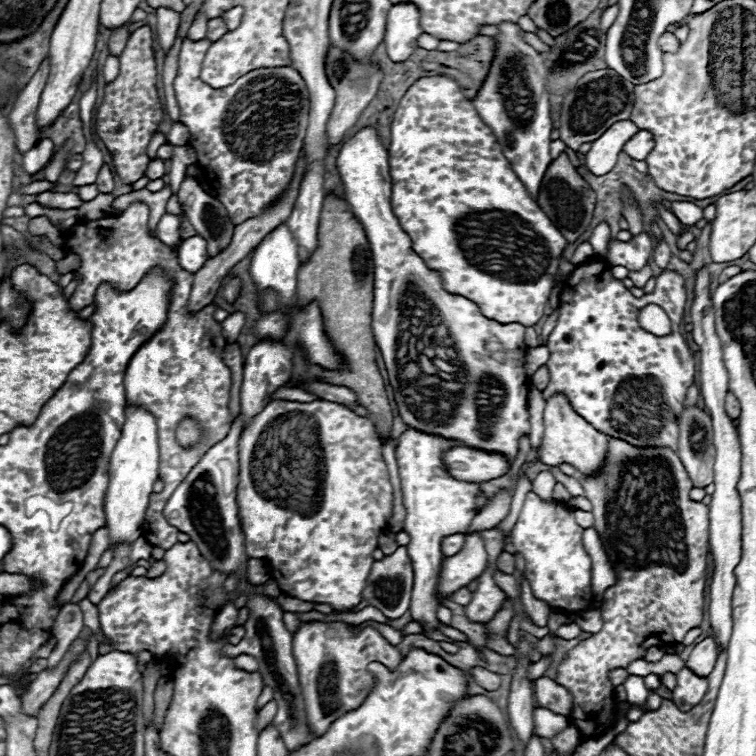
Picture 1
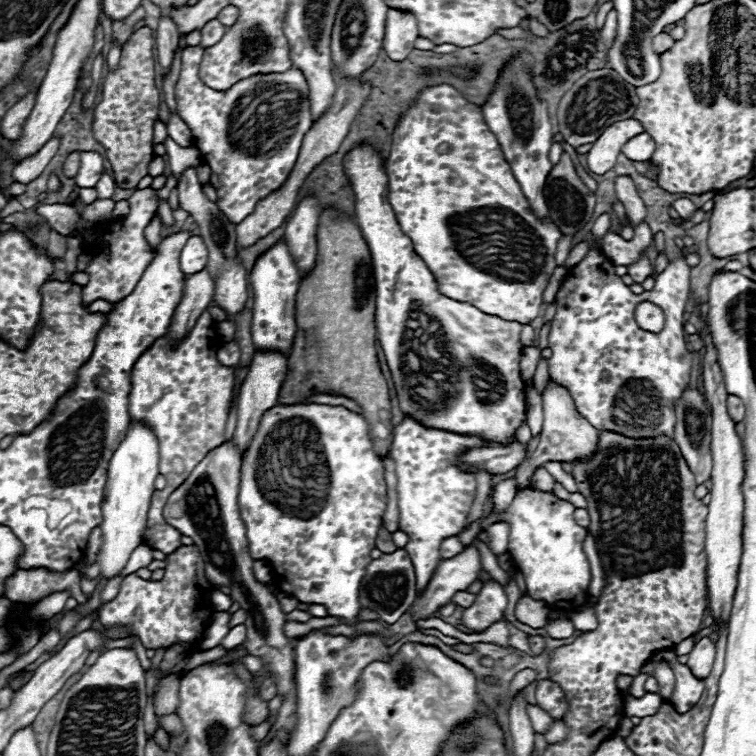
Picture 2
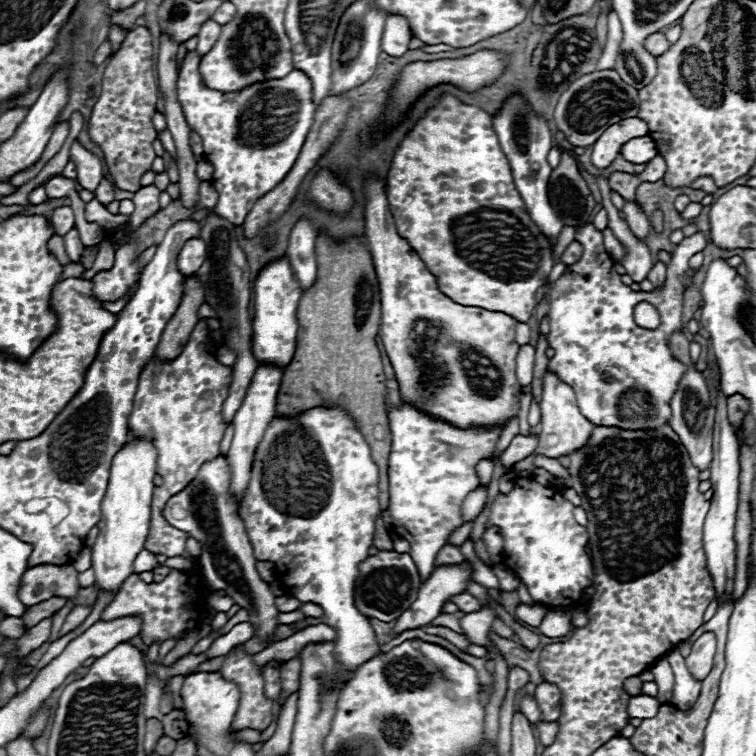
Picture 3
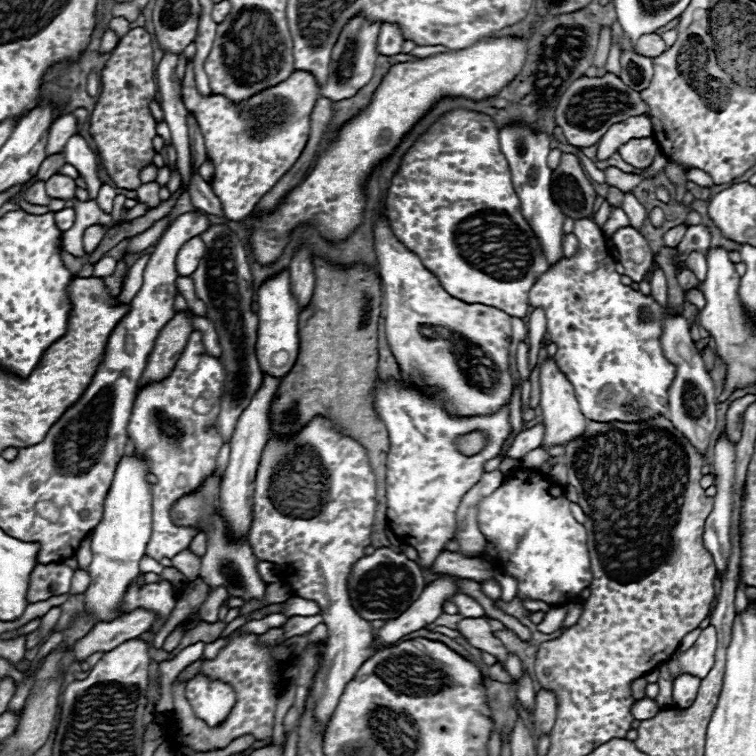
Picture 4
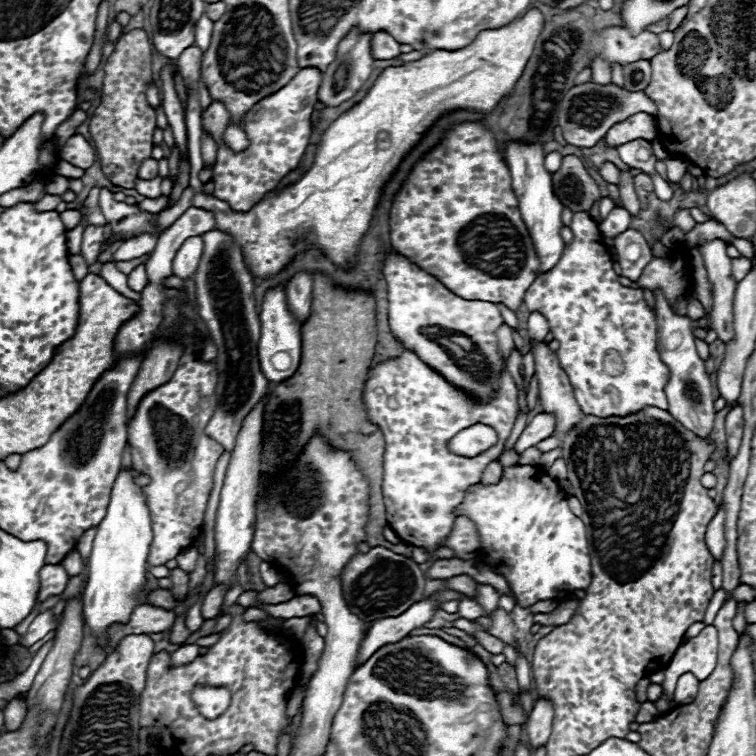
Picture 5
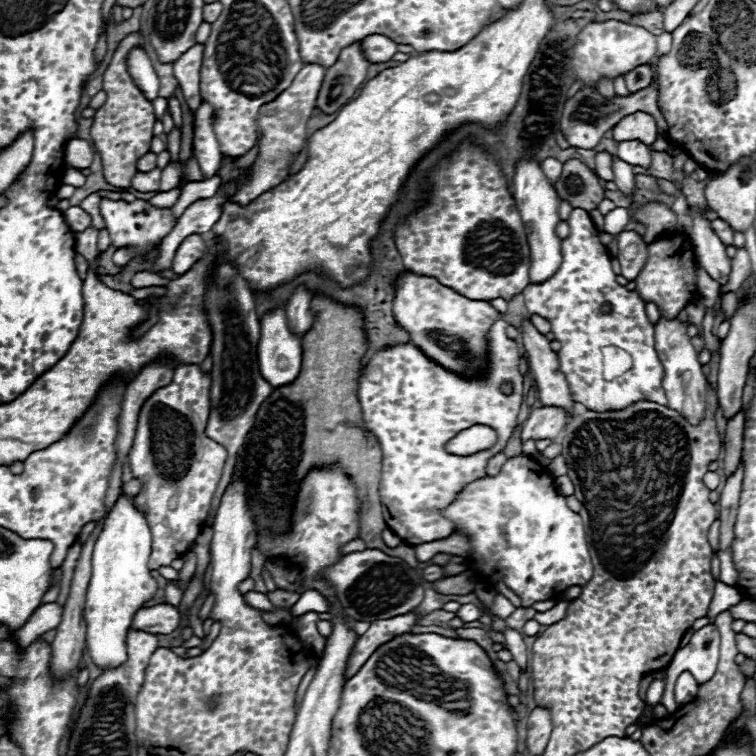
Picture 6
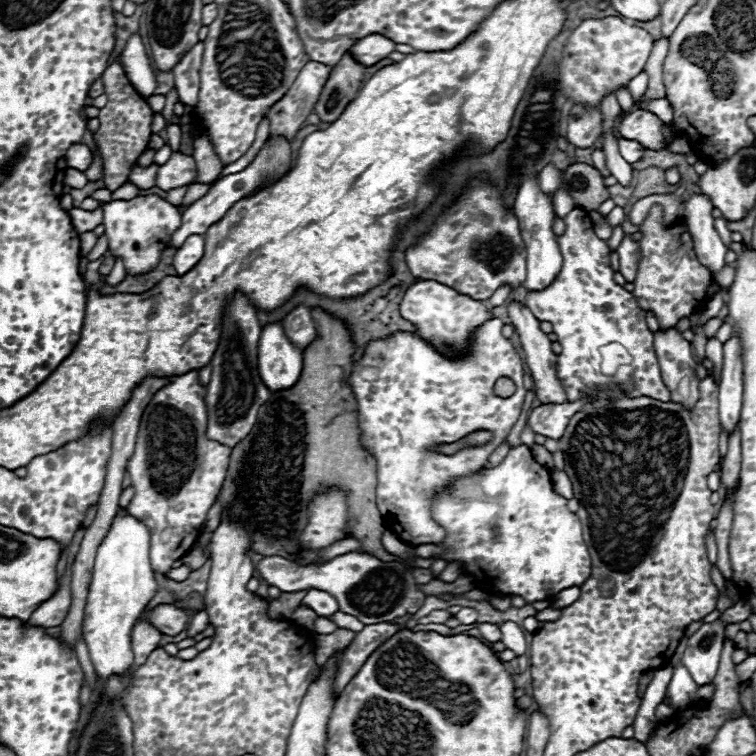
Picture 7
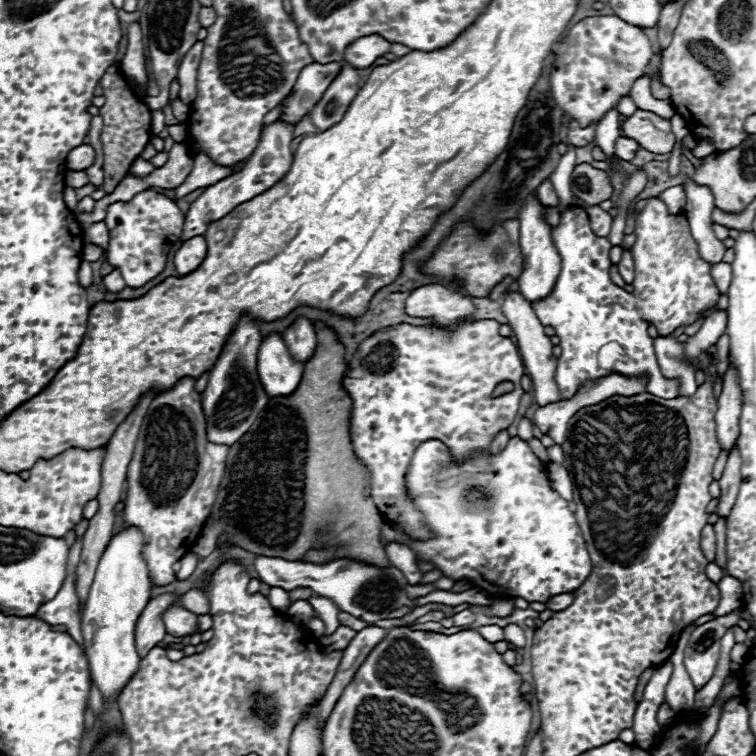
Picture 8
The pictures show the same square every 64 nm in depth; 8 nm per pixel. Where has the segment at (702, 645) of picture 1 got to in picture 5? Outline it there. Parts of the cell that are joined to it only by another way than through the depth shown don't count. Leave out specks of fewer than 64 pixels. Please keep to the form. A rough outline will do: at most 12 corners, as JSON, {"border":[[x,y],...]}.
{"border":[[706,626],[663,669],[671,706],[678,678],[706,680],[716,666],[718,632]]}

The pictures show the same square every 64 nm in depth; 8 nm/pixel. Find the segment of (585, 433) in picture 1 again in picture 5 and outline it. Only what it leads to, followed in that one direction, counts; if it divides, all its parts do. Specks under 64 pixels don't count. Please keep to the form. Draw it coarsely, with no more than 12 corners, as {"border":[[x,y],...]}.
{"border":[[536,344],[540,406],[554,414],[554,434],[582,420],[572,384],[556,354]]}

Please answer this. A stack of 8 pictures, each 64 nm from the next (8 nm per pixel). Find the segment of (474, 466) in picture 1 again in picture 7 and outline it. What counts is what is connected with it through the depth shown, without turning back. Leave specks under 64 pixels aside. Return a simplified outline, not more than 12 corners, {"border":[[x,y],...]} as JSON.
{"border":[[542,404],[530,412],[534,434],[562,438],[570,418],[586,404]]}

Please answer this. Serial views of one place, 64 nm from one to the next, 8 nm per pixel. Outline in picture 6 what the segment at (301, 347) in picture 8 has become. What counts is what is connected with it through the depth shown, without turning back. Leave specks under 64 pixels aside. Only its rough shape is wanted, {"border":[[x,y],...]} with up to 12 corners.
{"border":[[304,286],[292,292],[286,304],[288,324],[304,336],[314,318],[310,292]]}

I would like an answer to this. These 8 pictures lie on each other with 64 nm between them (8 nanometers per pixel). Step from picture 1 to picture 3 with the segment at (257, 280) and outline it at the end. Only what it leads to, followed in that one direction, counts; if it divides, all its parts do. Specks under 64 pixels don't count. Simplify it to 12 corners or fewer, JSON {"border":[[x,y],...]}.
{"border":[[288,256],[254,280],[260,362],[296,350],[300,286]]}

